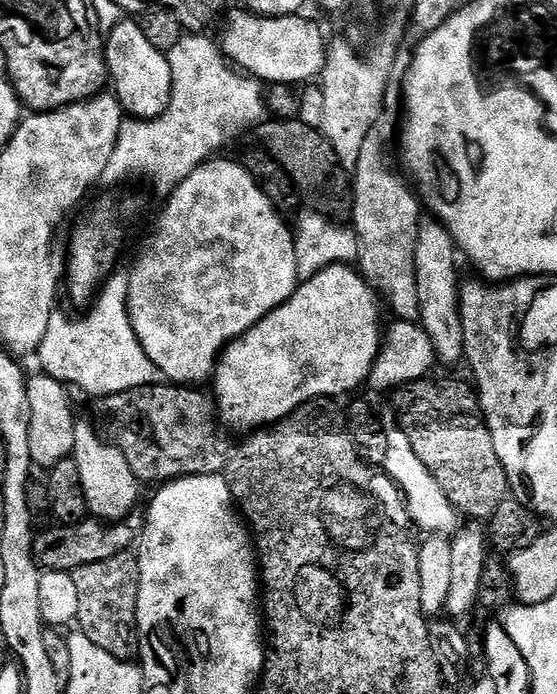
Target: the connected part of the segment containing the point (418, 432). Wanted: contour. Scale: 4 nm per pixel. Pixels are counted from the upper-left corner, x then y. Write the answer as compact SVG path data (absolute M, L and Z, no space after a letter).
M413 380L403 388L395 389L396 420L395 423L410 438L410 446L418 458L422 458L422 466L438 478L438 486L450 498L457 513L471 518L473 521L487 522L504 500L509 499L510 489L508 475L498 458L498 450L494 450L494 438L490 438L488 423L480 411L480 397L473 385L464 380Z

